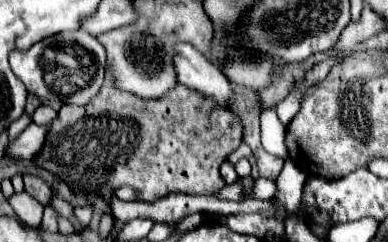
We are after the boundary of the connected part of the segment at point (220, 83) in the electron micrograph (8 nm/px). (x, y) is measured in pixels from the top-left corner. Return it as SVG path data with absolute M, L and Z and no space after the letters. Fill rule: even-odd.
M177 45L173 65L177 69L177 83L209 95L225 107L233 101L233 91L227 77L207 57L203 57L203 53L193 49L193 45Z

